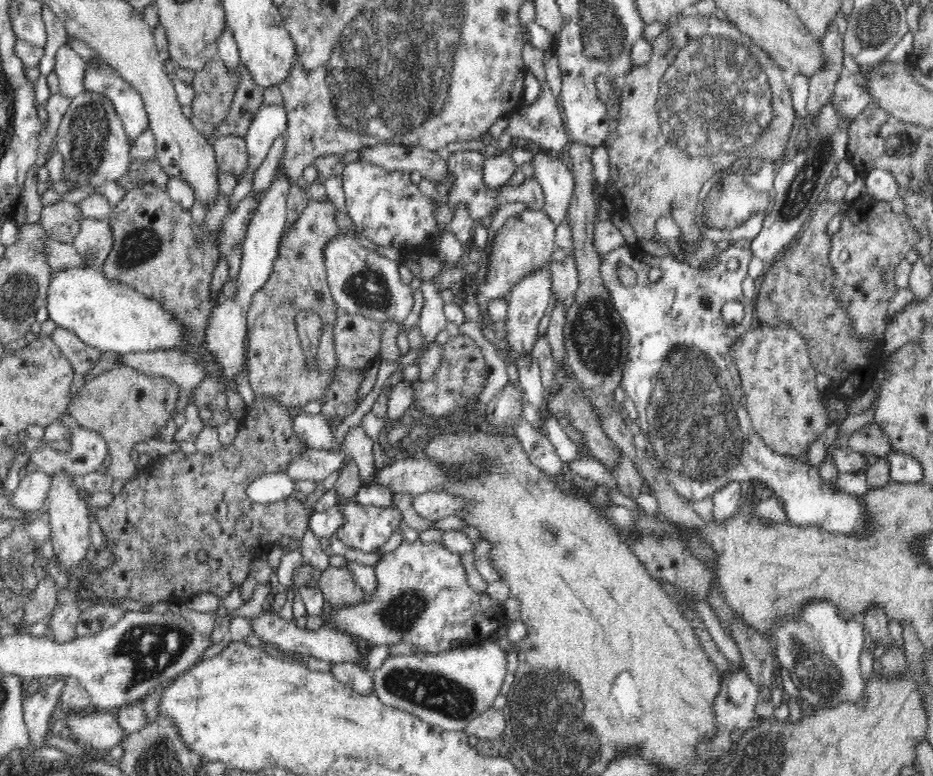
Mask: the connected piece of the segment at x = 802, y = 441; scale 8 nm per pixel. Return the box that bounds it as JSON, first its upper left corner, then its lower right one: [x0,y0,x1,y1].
[732,319,828,458]

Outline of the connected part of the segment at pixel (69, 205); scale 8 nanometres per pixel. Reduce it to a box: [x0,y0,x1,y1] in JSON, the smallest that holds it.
[38,200,82,243]

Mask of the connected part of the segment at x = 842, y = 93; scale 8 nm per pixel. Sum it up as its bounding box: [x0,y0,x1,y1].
[833,76,871,120]

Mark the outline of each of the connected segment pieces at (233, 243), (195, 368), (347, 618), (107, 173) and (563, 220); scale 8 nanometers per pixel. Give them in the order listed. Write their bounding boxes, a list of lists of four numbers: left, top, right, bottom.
[[218,195,260,282],[120,352,202,394],[321,539,502,654],[54,90,131,189],[532,152,574,228]]

